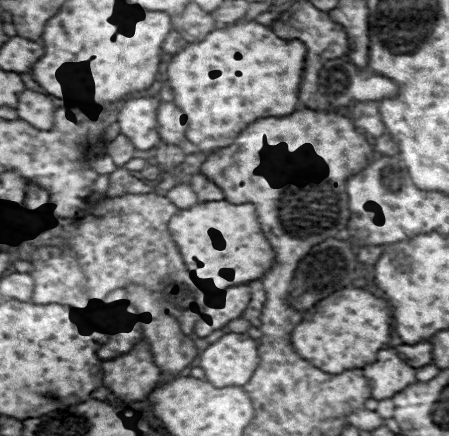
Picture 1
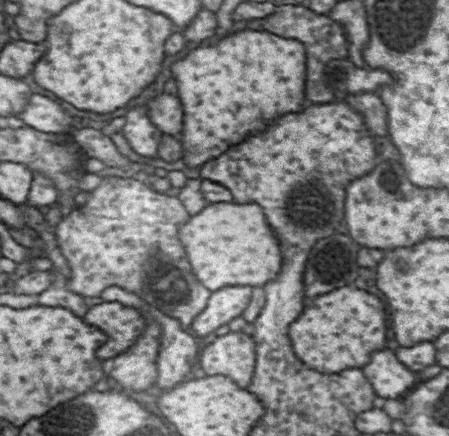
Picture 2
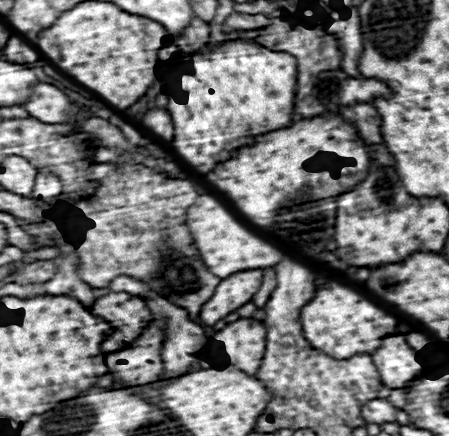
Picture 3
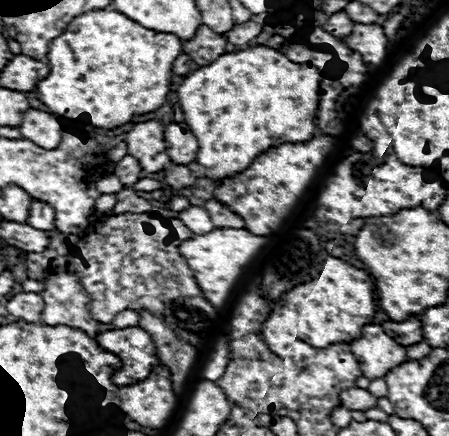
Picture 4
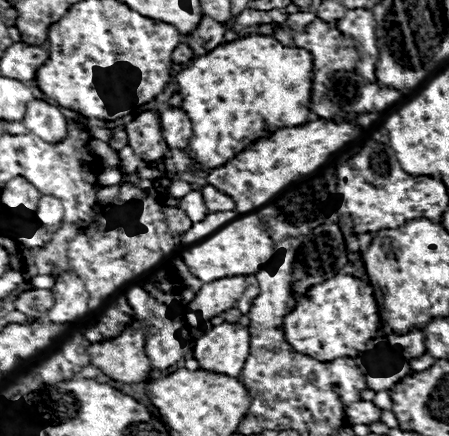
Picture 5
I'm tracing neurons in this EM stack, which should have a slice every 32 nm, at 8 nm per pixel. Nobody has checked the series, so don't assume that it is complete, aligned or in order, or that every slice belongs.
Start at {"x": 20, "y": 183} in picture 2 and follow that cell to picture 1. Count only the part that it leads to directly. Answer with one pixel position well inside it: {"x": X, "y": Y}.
{"x": 9, "y": 191}

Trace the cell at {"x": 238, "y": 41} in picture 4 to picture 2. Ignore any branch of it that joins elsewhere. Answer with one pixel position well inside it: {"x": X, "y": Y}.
{"x": 249, "y": 11}

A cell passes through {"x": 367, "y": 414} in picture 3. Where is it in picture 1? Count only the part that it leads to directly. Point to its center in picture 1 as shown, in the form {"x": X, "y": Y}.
{"x": 362, "y": 419}

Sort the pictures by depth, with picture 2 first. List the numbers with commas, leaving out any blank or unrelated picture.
2, 3, 5, 4, 1

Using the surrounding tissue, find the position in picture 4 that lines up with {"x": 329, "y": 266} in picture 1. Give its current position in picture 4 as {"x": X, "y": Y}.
{"x": 295, "y": 257}

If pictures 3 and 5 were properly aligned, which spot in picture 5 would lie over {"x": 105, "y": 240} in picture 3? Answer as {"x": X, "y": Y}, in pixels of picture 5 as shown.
{"x": 108, "y": 268}

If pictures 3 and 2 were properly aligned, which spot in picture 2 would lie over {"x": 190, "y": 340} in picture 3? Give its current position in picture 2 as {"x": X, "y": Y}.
{"x": 183, "y": 350}

